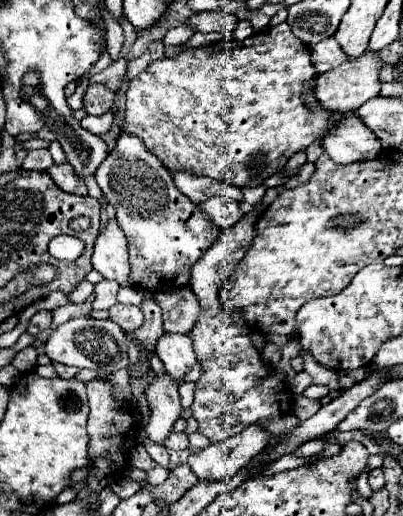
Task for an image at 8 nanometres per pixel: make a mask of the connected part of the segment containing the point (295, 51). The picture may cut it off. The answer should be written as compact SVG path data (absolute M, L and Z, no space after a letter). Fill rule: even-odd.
M287 22L279 24L279 26L273 26L269 28L269 32L265 34L255 34L255 36L249 36L247 40L243 40L239 46L233 46L231 50L223 50L219 46L205 46L205 48L189 48L189 50L183 50L179 56L175 58L163 58L163 60L155 60L149 64L149 68L145 72L141 72L137 78L133 78L129 82L129 88L127 88L127 102L125 102L125 116L123 116L123 126L121 126L121 132L127 132L127 134L133 134L133 136L139 136L145 144L145 148L149 148L149 152L153 152L161 162L163 166L169 170L169 172L189 172L189 174L199 174L199 176L209 176L209 178L215 178L215 180L223 180L223 182L229 182L233 186L239 186L239 188L249 188L249 186L259 186L263 184L263 180L267 180L269 176L273 176L275 172L281 172L287 164L287 160L299 152L299 150L305 150L311 142L315 140L321 140L335 124L337 124L337 116L333 116L331 112L323 110L321 106L317 106L317 110L309 110L305 104L303 104L303 86L307 84L313 84L317 78L317 72L315 72L315 66L311 64L309 60L309 48L297 40L297 36L293 36L291 28Z

